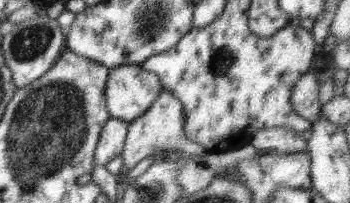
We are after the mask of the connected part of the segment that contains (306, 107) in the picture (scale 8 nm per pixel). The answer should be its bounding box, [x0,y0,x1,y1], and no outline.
[291,71,322,122]

